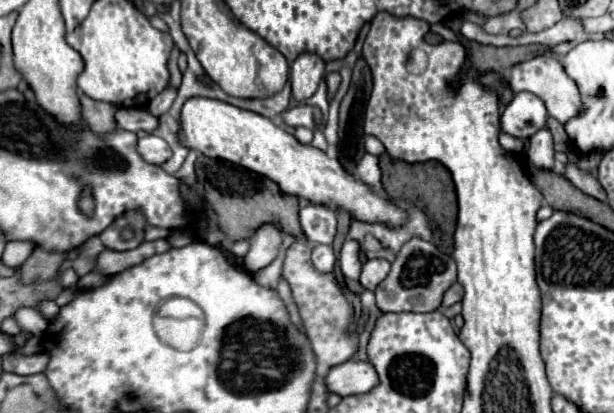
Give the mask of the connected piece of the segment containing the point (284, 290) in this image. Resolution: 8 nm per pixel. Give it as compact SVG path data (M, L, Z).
M280 278L280 284L278 284L278 294L280 294L280 298L286 302L286 306L288 306L288 312L290 312L290 318L292 318L292 322L302 330L302 322L300 322L300 316L298 316L298 310L296 310L296 304L294 304L294 300L292 300L292 294L290 294L290 286L288 286L288 282L286 280L282 280Z

